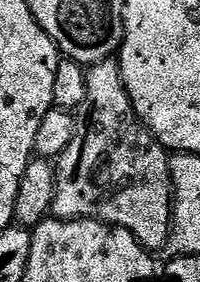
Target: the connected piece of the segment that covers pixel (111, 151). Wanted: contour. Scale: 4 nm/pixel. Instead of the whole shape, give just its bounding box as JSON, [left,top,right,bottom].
[50,59,172,250]

